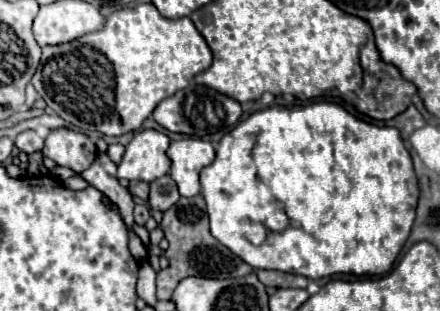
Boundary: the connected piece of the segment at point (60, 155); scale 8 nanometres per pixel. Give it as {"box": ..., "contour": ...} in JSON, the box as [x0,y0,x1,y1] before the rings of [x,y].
{"box":[42,127,96,173],"contour":[[[60,127],[50,131],[42,153],[54,159],[58,165],[82,173],[96,159],[96,145],[88,139],[88,135]]]}

